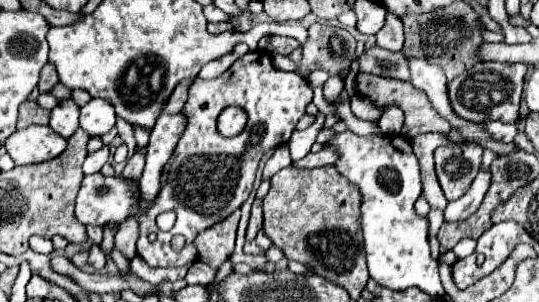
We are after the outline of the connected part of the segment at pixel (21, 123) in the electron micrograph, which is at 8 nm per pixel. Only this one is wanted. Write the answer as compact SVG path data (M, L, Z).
M27 100L19 106L19 120L17 120L17 128L27 128L31 124L47 124L49 122L49 110L41 108L37 102Z

